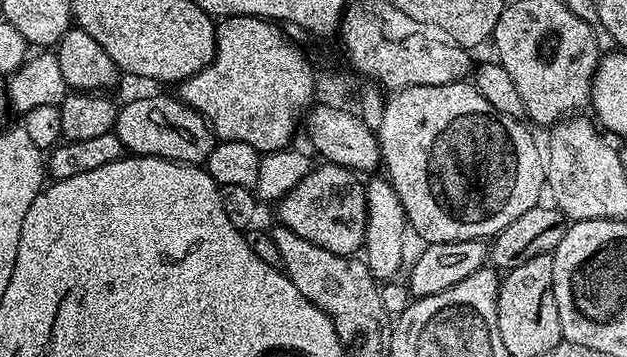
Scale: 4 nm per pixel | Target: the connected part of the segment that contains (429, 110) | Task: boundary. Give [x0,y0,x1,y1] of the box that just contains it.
[378,81,546,243]

